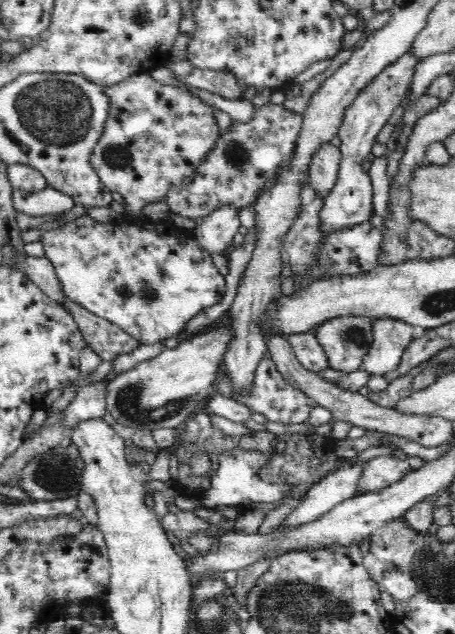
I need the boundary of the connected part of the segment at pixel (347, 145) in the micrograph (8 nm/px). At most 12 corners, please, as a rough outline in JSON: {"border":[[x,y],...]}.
{"border":[[406,52],[347,107],[336,185],[324,198],[313,263],[333,231],[373,213],[368,155],[422,59]]}

